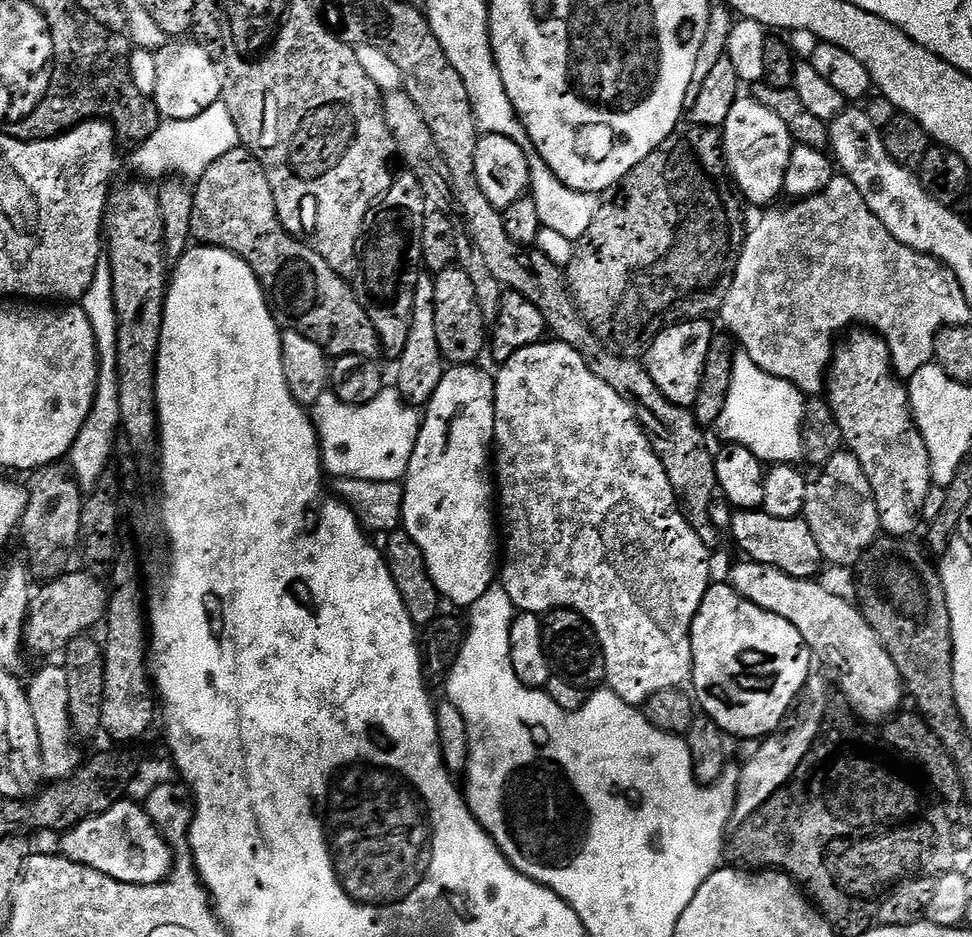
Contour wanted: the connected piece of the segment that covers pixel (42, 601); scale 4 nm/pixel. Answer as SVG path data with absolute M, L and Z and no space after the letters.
M91 571L68 572L65 576L60 576L57 580L52 580L49 584L44 584L40 589L31 593L28 601L28 616L24 619L24 646L29 653L37 652L40 656L48 656L51 652L63 653L68 647L68 643L76 636L83 636L96 623L105 619L108 610L109 589L96 576L91 576Z

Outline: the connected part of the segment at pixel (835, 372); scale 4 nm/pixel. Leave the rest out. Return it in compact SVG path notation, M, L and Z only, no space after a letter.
M852 330L837 343L826 377L826 399L832 408L838 430L842 430L843 447L854 458L858 458L870 482L874 502L878 506L881 529L892 538L911 537L915 533L912 531L919 524L921 527L926 494L934 486L930 454L912 416L905 381L896 375L892 367L892 355L883 336L878 336L871 330Z

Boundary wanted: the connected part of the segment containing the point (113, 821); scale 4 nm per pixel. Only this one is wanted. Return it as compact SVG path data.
M117 799L105 812L97 812L73 824L63 833L59 851L73 865L93 868L127 884L158 884L169 879L174 853L160 829L143 807Z

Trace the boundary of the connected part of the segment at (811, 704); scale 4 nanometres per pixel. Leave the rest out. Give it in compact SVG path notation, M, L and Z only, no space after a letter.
M809 675L808 681L802 686L791 712L775 732L763 737L760 741L758 754L745 763L738 772L738 787L736 789L736 805L732 807L732 820L739 822L750 818L760 804L765 804L780 787L798 770L802 758L816 743L816 735L824 724L826 706L830 699L828 680L824 676Z

